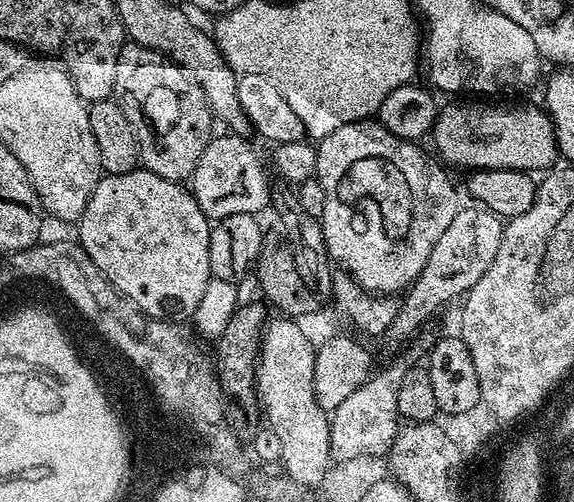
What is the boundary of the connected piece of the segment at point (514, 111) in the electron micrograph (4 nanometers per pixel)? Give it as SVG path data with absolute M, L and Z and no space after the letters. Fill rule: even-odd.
M484 100L453 102L456 102L453 106L445 105L441 109L430 135L430 141L436 145L435 153L449 167L469 166L467 169L472 172L477 170L542 172L549 169L554 160L557 161L558 151L552 120L541 107L487 106L484 103L487 101Z

